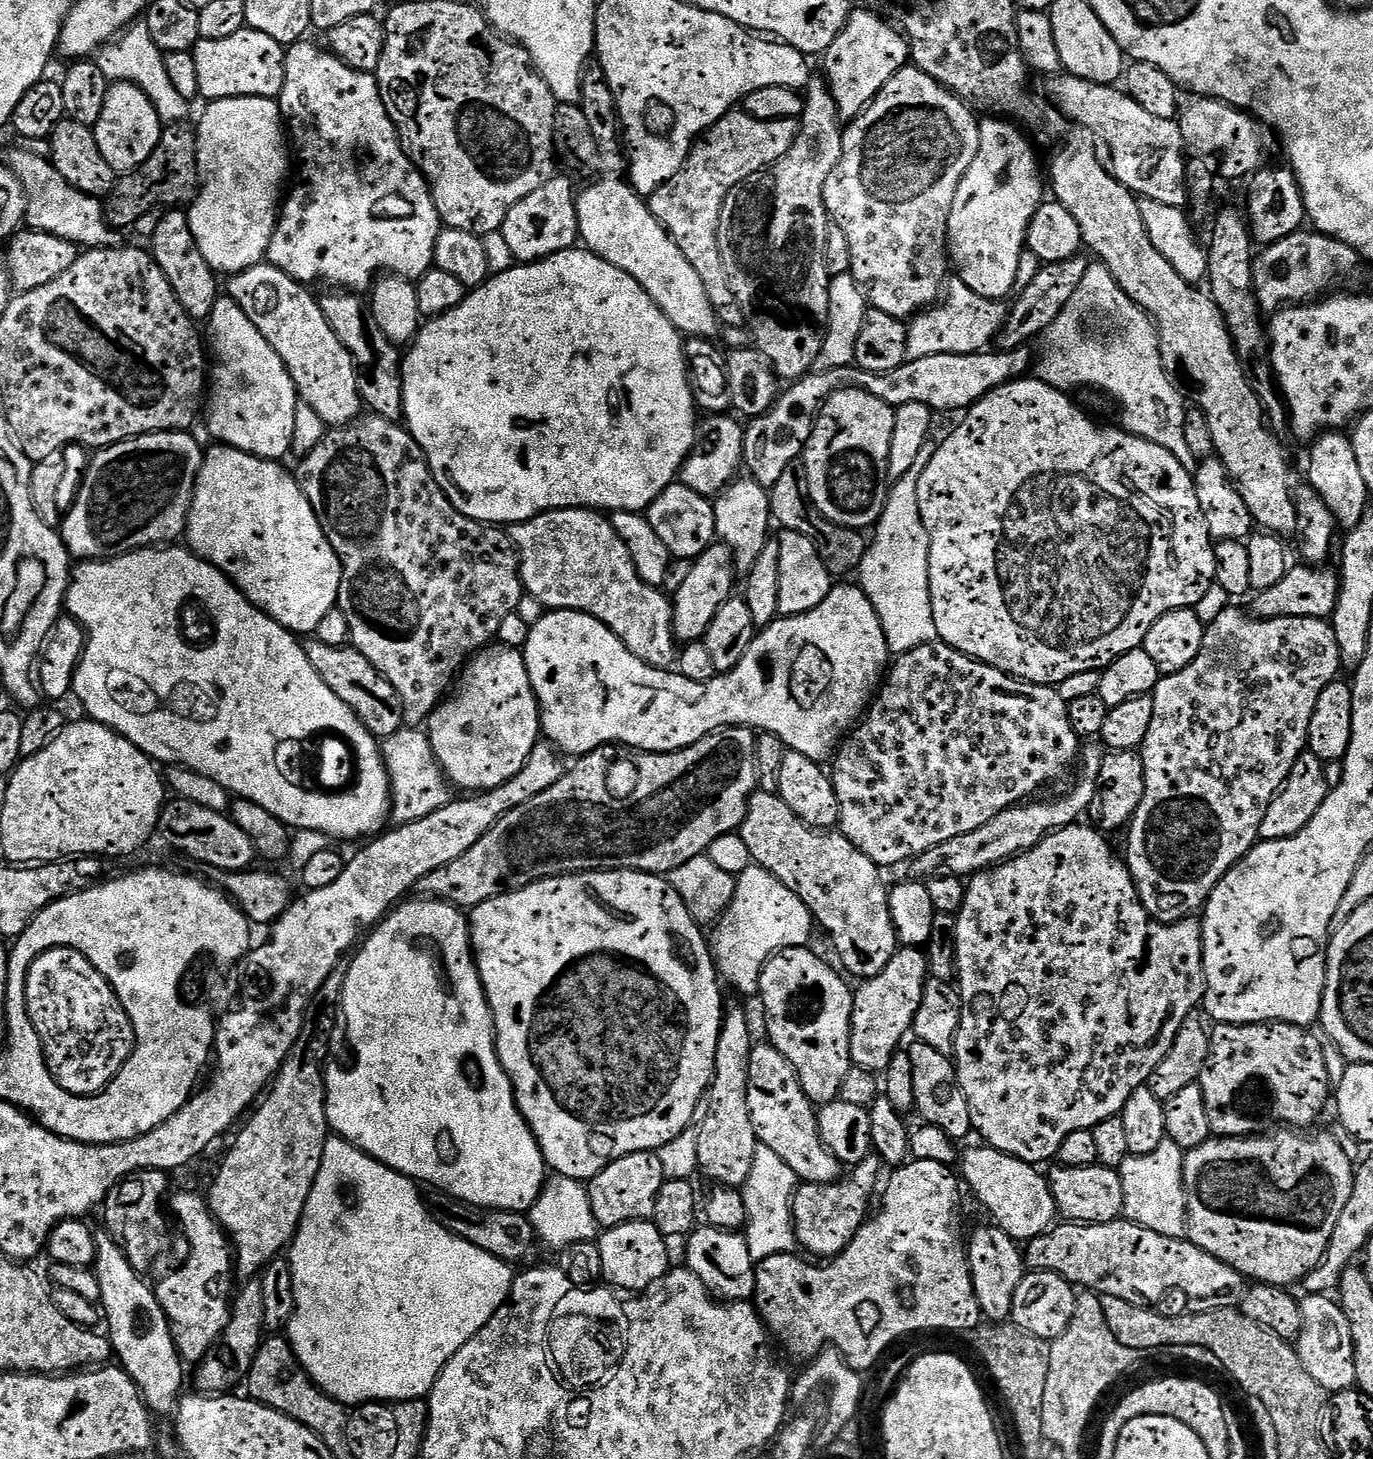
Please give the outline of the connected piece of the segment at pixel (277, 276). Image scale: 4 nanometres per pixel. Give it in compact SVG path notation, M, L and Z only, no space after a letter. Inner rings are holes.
M263 262L233 275L226 284L226 295L258 326L258 334L274 346L278 358L288 368L296 387L297 397L314 410L326 426L351 424L362 412L360 378L350 350L338 342L338 334L330 330L326 314L322 314L319 299L299 284L290 274Z

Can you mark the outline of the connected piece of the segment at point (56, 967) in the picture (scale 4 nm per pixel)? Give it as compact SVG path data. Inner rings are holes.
M56 947L42 953L28 968L22 991L29 1019L60 1018L62 1022L40 1022L40 1036L44 1036L44 1048L48 1048L48 1060L52 1060L52 1072L60 1076L60 1084L68 1084L68 1088L76 1088L76 1092L92 1092L92 1088L100 1088L100 1084L120 1068L120 1060L128 1056L128 1044L136 1037L133 1023L109 981L80 951Z

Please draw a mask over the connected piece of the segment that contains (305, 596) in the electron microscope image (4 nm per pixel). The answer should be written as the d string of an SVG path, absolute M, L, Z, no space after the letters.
M217 443L215 446L207 449L204 452L202 466L198 470L198 478L196 479L194 494L192 495L192 505L188 511L186 540L189 540L187 543L190 545L191 551L202 557L203 560L207 560L209 564L214 565L218 571L224 573L254 607L265 612L274 622L278 622L293 634L301 634L300 632L312 634L315 633L318 622L322 622L322 618L326 618L326 614L330 614L337 607L340 599L340 583L344 575L342 574L342 566L338 562L338 554L334 554L334 550L330 546L330 542L326 538L326 534L310 506L306 494L300 489L299 479L293 473L291 476L283 468L284 466L279 460L263 460L260 456L232 448L229 444Z

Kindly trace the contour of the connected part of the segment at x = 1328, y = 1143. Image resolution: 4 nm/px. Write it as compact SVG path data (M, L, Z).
M1284 1126L1279 1130L1268 1130L1254 1136L1221 1136L1202 1142L1202 1146L1197 1148L1187 1149L1184 1153L1184 1193L1188 1199L1187 1239L1197 1244L1202 1250L1209 1252L1214 1258L1238 1270L1241 1276L1249 1281L1277 1286L1299 1285L1304 1277L1311 1274L1322 1262L1330 1238L1334 1234L1334 1226L1338 1226L1338 1218L1342 1218L1342 1210L1352 1193L1354 1175L1354 1164L1343 1153L1343 1143L1340 1140L1336 1141L1334 1137L1327 1136L1324 1132L1318 1133L1317 1136L1304 1135L1308 1134Z

